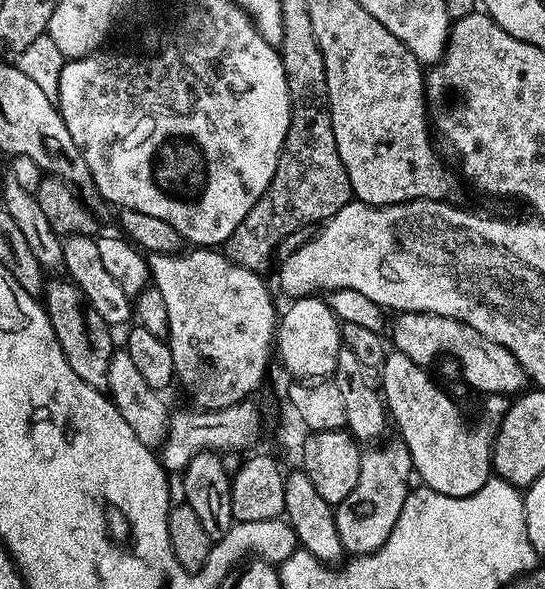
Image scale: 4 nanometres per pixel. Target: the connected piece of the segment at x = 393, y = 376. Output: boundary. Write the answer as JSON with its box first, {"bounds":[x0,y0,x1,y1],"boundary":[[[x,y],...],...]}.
{"bounds":[379,350,510,496],"boundary":[[[392,350],[385,355],[384,366],[379,369],[379,387],[382,389],[382,399],[387,407],[388,415],[394,428],[397,428],[399,439],[404,441],[410,450],[412,467],[415,475],[420,476],[419,483],[425,488],[434,490],[438,494],[447,496],[469,496],[478,490],[482,490],[484,483],[493,475],[492,471],[492,445],[494,443],[493,429],[500,423],[500,419],[506,414],[510,403],[508,396],[489,395],[488,409],[485,410],[484,424],[488,428],[471,428],[464,421],[460,408],[427,376],[421,365],[410,362],[406,354]]]}

